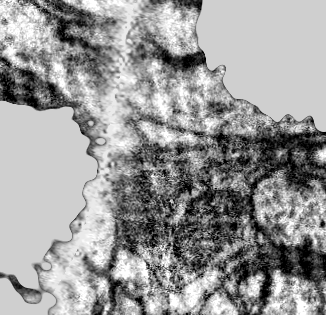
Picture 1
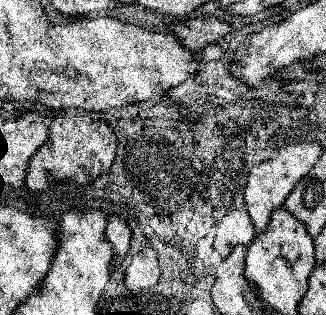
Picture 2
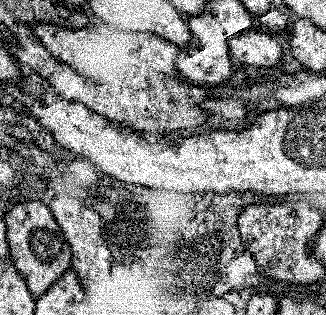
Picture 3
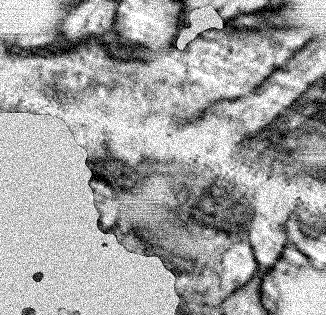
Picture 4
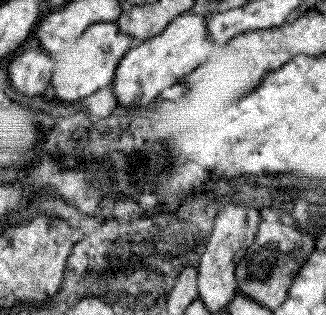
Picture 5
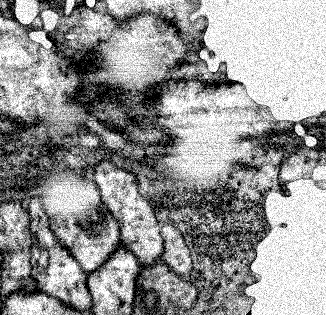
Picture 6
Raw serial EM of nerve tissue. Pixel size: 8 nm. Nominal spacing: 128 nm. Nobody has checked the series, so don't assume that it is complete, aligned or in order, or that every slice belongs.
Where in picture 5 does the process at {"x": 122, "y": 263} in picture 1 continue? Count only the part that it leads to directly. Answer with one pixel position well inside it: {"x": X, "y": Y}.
{"x": 185, "y": 292}

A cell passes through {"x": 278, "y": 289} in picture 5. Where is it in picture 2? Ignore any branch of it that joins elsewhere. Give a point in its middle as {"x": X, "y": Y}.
{"x": 319, "y": 195}

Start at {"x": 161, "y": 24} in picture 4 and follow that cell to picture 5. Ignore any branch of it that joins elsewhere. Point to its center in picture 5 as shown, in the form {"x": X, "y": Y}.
{"x": 90, "y": 66}

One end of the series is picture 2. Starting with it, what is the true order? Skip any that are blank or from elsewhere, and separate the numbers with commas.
2, 1, 4, 3, 6, 5

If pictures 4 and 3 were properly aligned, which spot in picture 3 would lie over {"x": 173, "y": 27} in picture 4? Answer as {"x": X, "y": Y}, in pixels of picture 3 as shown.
{"x": 186, "y": 30}

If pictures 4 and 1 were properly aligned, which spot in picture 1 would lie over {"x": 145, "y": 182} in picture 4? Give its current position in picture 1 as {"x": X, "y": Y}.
{"x": 222, "y": 194}

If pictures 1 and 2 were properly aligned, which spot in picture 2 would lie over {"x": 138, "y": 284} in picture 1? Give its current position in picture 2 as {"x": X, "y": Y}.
{"x": 222, "y": 252}

